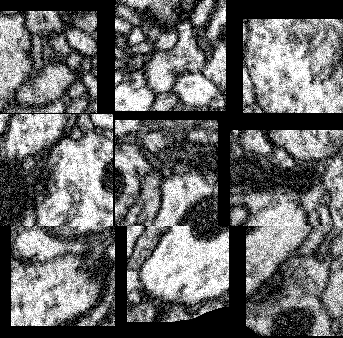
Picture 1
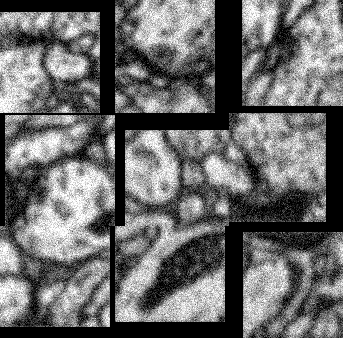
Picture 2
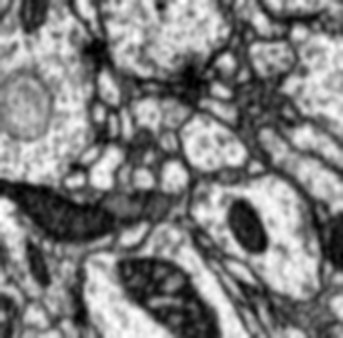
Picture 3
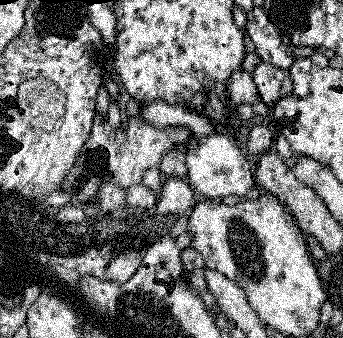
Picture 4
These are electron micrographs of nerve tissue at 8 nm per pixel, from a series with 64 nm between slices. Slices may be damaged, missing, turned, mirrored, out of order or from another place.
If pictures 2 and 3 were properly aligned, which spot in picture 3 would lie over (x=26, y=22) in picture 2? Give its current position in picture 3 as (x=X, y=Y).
(x=316, y=7)

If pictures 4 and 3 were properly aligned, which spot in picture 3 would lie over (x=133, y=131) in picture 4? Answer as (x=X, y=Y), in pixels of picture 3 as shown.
(x=134, y=114)

